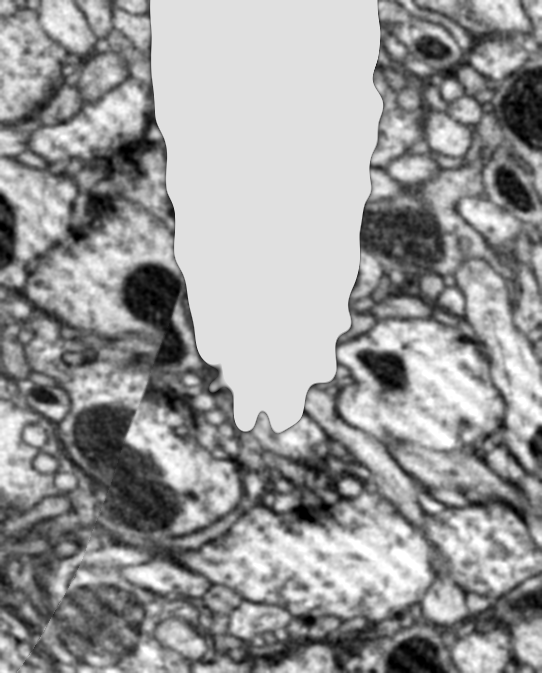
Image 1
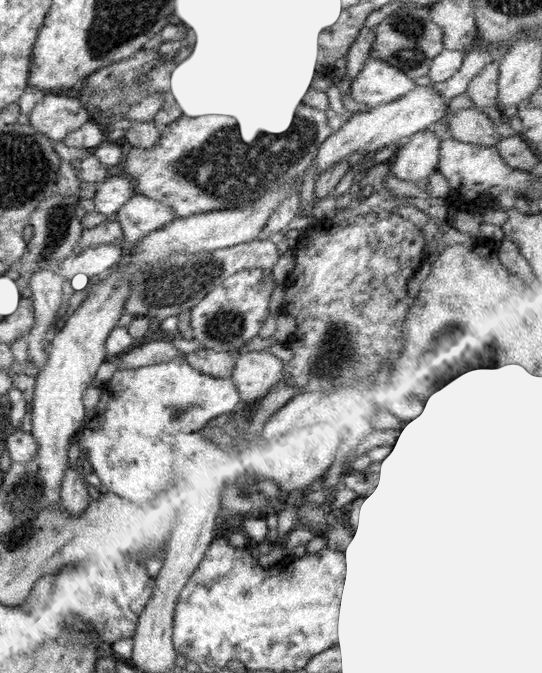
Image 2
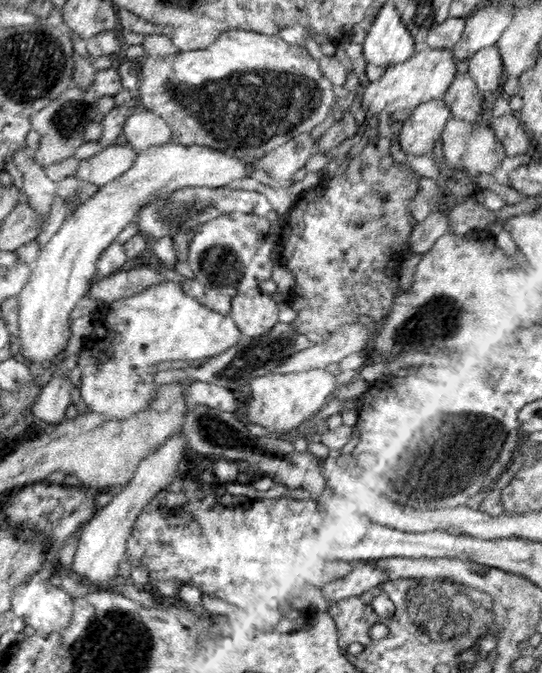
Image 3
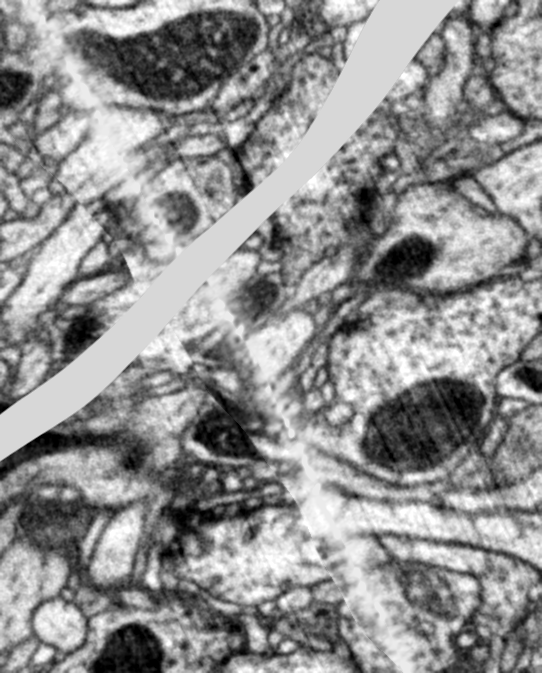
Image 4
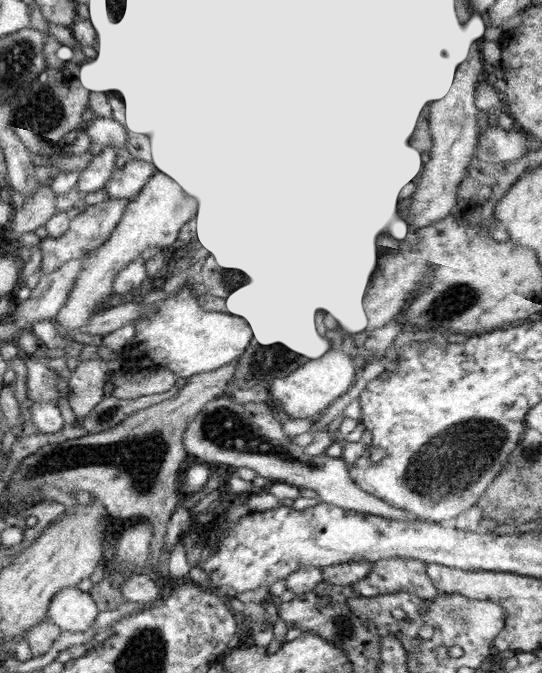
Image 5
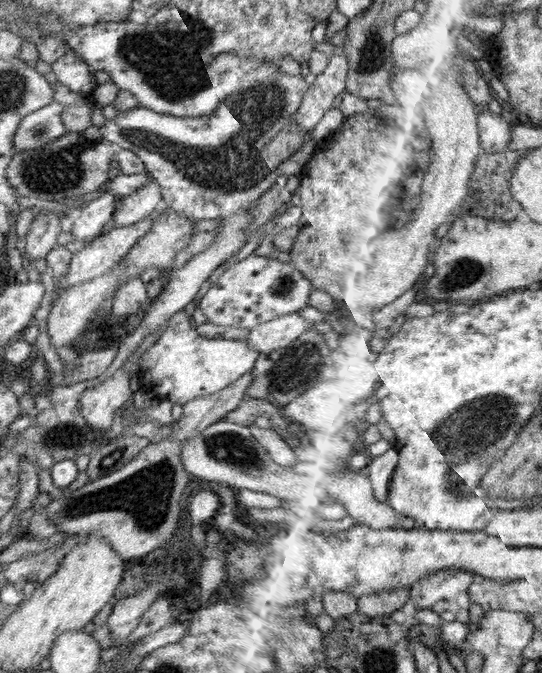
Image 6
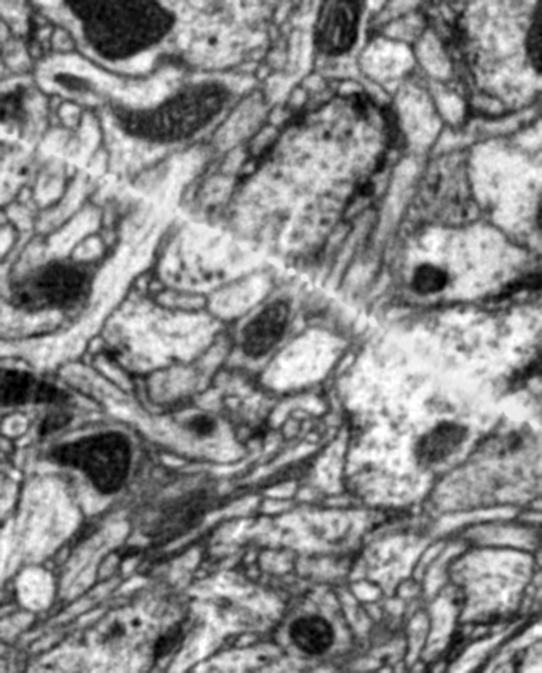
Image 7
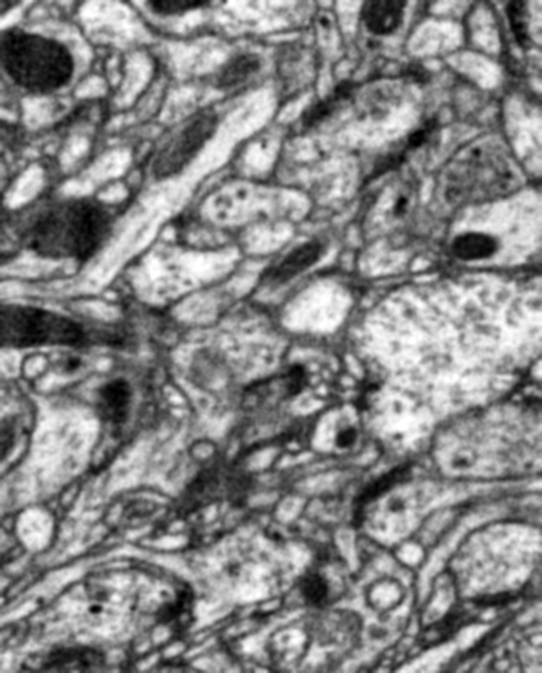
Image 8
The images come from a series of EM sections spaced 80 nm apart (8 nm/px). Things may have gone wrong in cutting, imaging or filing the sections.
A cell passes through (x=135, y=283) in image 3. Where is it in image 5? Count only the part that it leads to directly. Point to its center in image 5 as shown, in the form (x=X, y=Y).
(x=104, y=323)

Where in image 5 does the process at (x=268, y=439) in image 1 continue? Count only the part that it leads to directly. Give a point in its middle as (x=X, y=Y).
(x=307, y=394)

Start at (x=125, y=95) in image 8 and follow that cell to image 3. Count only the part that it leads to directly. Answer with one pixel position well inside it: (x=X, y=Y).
(x=115, y=161)

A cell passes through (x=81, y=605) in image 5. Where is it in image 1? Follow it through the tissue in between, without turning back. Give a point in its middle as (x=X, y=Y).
(x=483, y=656)

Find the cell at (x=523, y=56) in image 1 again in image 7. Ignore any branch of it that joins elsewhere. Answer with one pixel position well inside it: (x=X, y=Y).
(x=13, y=7)

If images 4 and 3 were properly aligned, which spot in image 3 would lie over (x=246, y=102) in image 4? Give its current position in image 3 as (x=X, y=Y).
(x=295, y=171)

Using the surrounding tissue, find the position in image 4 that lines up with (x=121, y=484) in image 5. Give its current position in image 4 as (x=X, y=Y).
(x=102, y=475)

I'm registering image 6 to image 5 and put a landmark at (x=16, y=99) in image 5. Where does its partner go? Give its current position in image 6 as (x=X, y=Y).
(x=38, y=165)

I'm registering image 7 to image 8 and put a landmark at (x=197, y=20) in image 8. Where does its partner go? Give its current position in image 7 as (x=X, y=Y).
(x=143, y=66)

